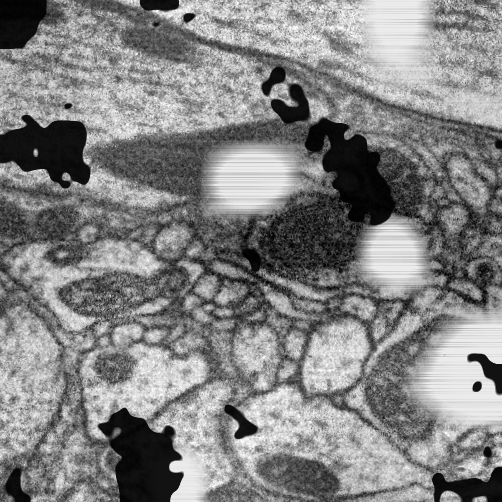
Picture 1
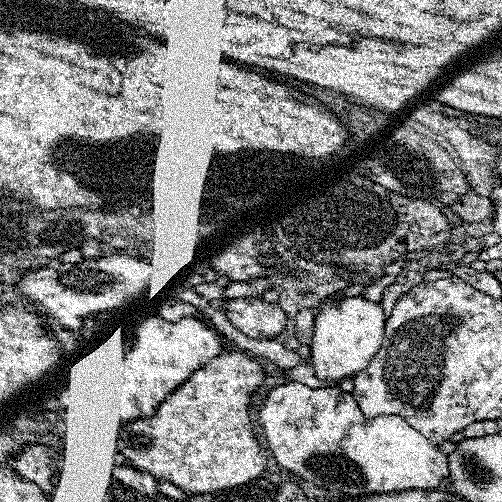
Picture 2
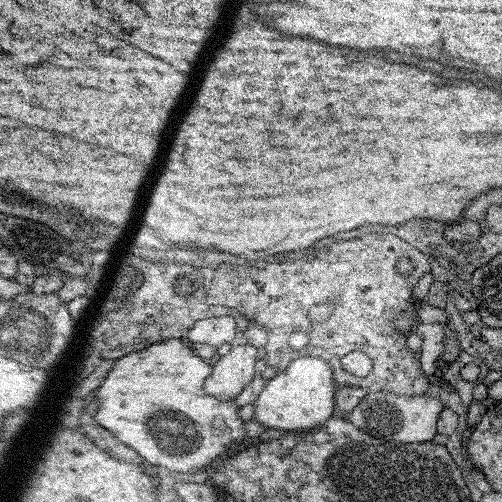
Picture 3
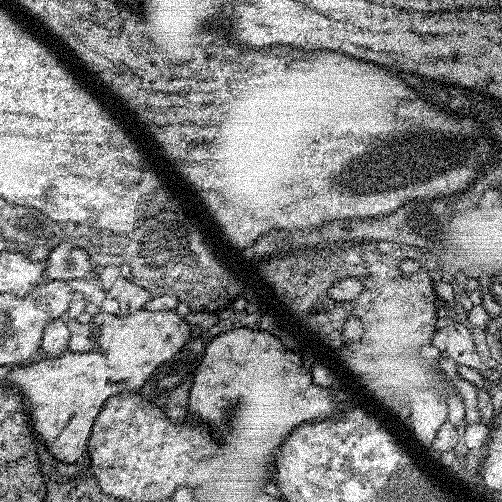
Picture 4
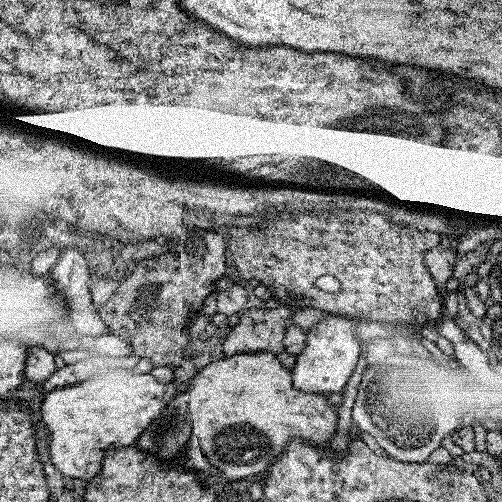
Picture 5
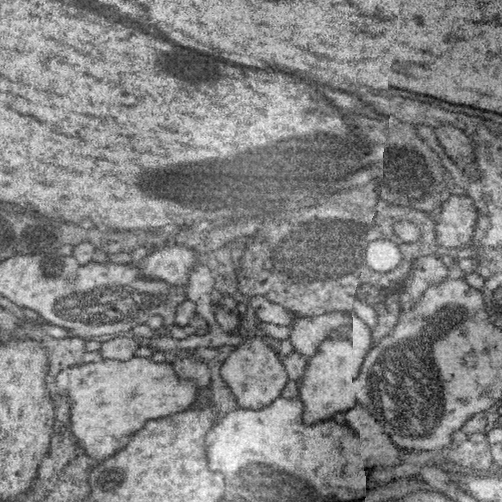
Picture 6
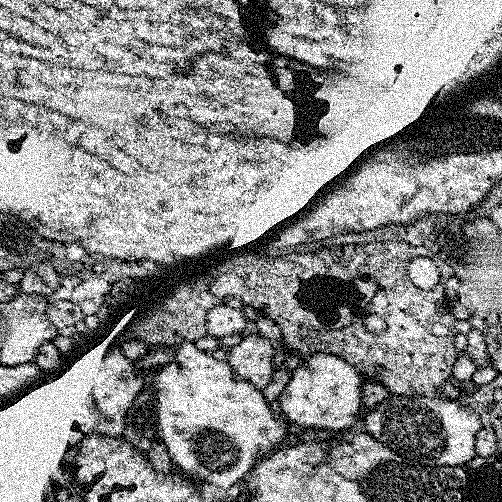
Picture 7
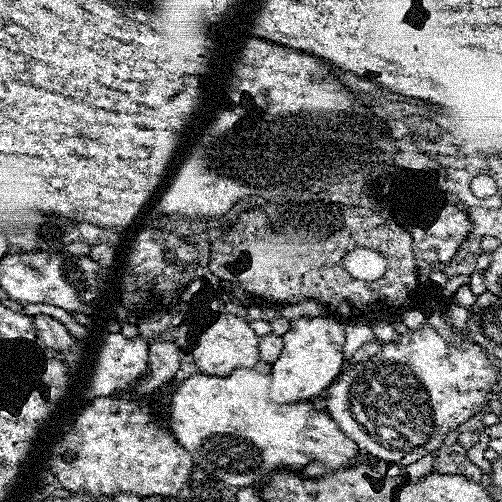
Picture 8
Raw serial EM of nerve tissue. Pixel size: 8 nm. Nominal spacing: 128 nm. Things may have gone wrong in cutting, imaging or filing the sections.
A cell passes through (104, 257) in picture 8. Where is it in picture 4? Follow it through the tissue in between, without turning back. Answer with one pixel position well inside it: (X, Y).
(66, 262)

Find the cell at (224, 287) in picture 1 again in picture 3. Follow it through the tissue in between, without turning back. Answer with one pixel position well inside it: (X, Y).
(217, 331)

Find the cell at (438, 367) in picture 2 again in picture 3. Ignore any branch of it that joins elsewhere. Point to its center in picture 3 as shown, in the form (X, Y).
(395, 419)

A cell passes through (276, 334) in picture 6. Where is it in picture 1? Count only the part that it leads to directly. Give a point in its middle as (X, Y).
(306, 306)

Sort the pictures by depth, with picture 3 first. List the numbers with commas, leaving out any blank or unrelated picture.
3, 7, 4, 5, 8, 6, 1, 2

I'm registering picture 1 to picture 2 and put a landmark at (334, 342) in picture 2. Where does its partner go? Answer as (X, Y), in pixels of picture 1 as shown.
(322, 355)

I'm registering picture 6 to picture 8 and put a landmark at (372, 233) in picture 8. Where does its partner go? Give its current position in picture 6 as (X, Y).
(396, 228)

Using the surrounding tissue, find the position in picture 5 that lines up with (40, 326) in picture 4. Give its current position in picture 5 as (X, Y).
(30, 362)

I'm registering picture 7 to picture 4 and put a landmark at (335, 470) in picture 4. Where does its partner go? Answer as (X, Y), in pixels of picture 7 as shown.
(319, 501)

